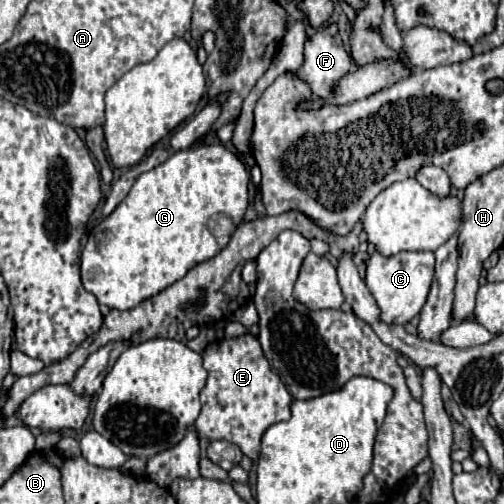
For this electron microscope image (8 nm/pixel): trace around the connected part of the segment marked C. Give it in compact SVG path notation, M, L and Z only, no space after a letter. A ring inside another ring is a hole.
M375 252L367 264L365 284L381 308L381 320L385 324L391 324L391 322L393 324L407 324L413 316L417 316L427 300L427 294L429 294L429 288L433 282L433 272L435 272L435 254L433 252L399 252L389 258Z

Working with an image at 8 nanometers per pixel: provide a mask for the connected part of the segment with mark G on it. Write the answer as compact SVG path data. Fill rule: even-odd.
M221 142L173 152L163 164L141 174L127 198L89 234L81 252L81 278L85 290L103 306L129 310L181 280L193 266L213 258L227 246L235 226L243 222L249 202L249 182L251 176L247 166Z

